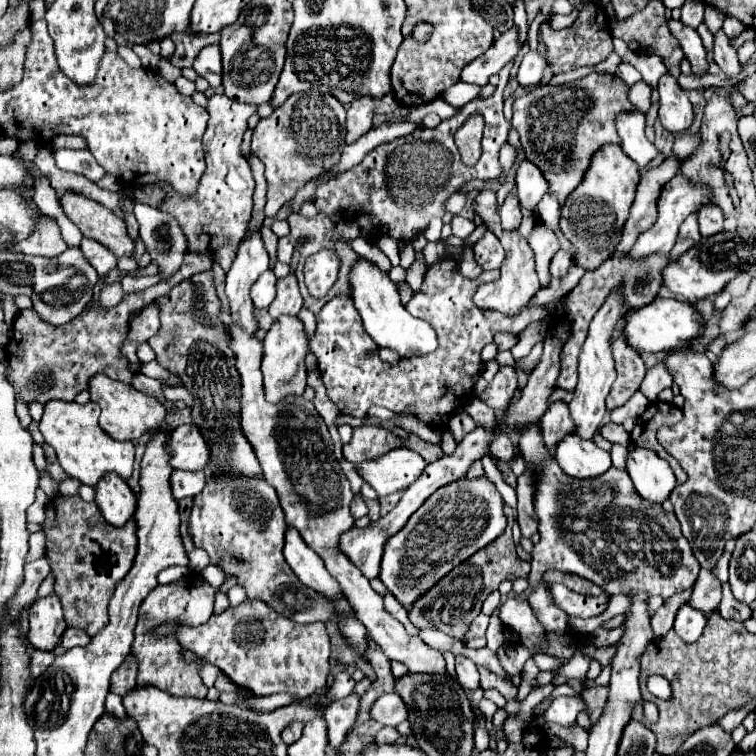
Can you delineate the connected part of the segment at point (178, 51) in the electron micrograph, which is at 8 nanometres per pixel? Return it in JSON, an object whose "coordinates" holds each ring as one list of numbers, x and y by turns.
{"coordinates":[[173,33,171,35,173,43,175,43,175,53,167,58,169,63,173,63,175,67,191,67,197,53,209,45,209,43,219,43,219,33,211,33,211,35,203,35,203,33]]}

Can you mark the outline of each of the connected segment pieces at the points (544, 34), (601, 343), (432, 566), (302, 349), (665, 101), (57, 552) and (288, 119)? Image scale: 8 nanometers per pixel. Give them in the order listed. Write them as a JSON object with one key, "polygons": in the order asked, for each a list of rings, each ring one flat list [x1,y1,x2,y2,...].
{"polygons":[[[591,1,579,11,575,23,567,29,555,31,549,21,541,23,539,35,541,35,541,41,545,43,547,61,555,75,577,69,577,67,591,67,603,61,613,51,613,45,603,45,603,41,609,39,609,27,607,27,607,17,601,17,601,15,603,15,603,9,599,9,599,3]],[[623,285,615,287,615,291,607,297,607,301,601,305,601,309,595,313,591,327,589,327,589,337,581,349,579,355,579,383,575,387,575,397,571,399,571,417,575,417,575,425,577,425,577,433,583,439,591,439,599,425,601,419,605,415,605,399,611,391,611,385,617,377,615,371,615,359,613,359,613,333,617,323,621,321,621,317,627,313,627,305,625,305,625,295,623,295]],[[485,475,475,479,459,479,435,491,407,521,407,525,393,535,385,545,381,561,381,581,405,609,413,605,419,593,425,593,439,577,447,575,461,561,495,541,507,527,505,501,495,483]],[[279,317,269,329,263,351,263,375,265,375,265,399,273,405,281,403,289,395,303,395,307,385,307,367,303,363,307,353,307,337,303,331,303,323,297,317]],[[665,73,657,85,659,91,659,121,669,133,683,131,693,121,693,107,687,93,679,87,671,73]],[[79,495,49,501,45,509,47,559,55,575,55,593,61,597,65,621,95,637,109,621,107,607,117,583,133,567,137,555,137,525,131,517,123,527,109,525,95,503,83,501]],[[295,93,289,95,287,101,277,107,269,117,261,119,253,131,251,149,253,153,265,163,265,177,267,177,267,205,265,217,275,217,283,203,291,201,307,181,329,171,333,165,341,161,341,153,347,147,347,129,345,129,345,107,331,95,331,93]]]}

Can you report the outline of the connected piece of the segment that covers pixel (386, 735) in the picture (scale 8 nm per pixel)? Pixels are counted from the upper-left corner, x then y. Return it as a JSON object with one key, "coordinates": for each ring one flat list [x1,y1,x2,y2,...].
{"coordinates":[[383,727,377,735,375,735,375,741,377,743,395,743,399,739,399,731,395,727]]}

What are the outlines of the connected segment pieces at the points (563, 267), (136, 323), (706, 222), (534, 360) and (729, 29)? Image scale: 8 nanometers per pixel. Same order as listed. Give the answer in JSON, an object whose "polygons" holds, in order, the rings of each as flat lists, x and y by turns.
{"polygons":[[[557,251,555,257,553,257,553,261,551,261,551,275,555,279,561,279,561,277,567,275,567,271,569,271,571,265,573,265,571,255,565,253,565,251]],[[151,301,143,311,131,321,131,339,143,343,149,337,153,337,159,329,159,303]],[[709,203,699,211,699,231,703,237,711,237,723,231,723,213,717,205]],[[539,341,539,343,533,347,533,351,531,351,525,359,517,361,517,365,519,365,527,375,529,375,531,369,535,369,535,365,541,361,541,353,543,353,543,341]],[[725,17,723,21,723,33,729,37,737,37,741,31,745,29,745,25,741,21,735,21,733,17]]]}

